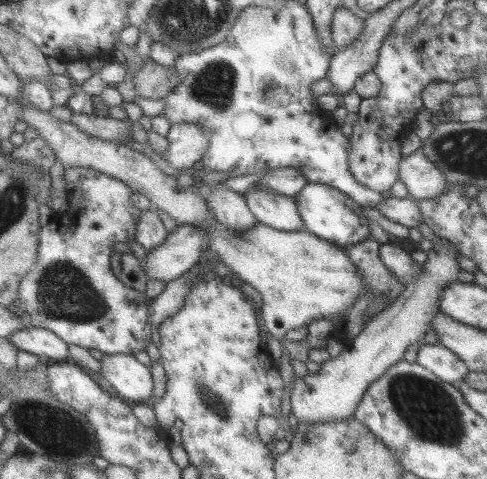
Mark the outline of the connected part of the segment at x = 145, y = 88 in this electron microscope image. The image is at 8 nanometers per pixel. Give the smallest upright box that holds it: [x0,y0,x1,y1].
[133,60,180,98]

